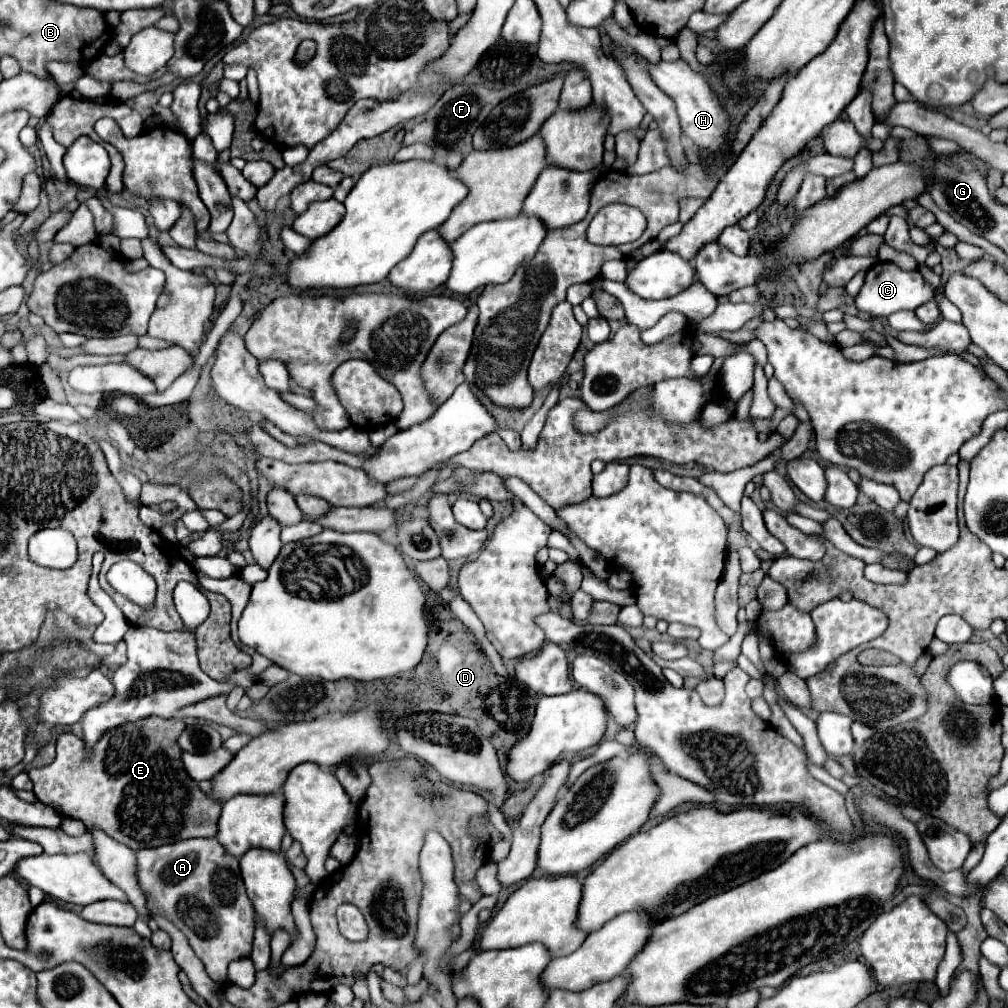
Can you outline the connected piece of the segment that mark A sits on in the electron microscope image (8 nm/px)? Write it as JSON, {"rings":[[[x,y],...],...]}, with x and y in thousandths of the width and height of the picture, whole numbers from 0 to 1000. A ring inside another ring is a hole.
{"rings":[[[186,832],[168,838],[160,838],[154,842],[136,844],[136,874],[146,892],[146,902],[150,908],[164,910],[170,914],[188,934],[193,947],[201,953],[205,967],[215,973],[225,973],[225,957],[233,951],[245,949],[251,938],[253,924],[253,902],[247,890],[243,888],[243,878],[237,864],[237,854],[223,844],[223,840],[215,832]]]}

